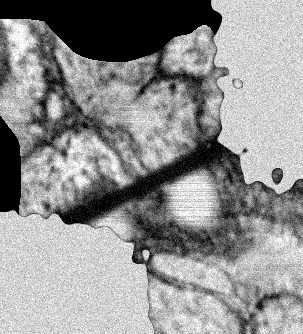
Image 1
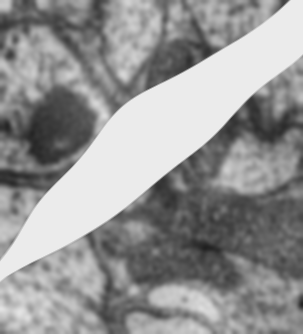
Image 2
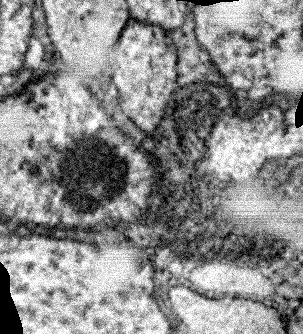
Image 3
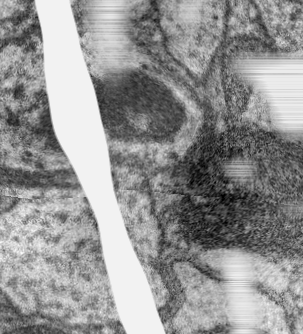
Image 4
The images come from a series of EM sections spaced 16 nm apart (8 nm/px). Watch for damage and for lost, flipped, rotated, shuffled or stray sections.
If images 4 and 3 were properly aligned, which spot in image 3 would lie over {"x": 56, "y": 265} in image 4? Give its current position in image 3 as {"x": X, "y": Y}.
{"x": 30, "y": 315}

